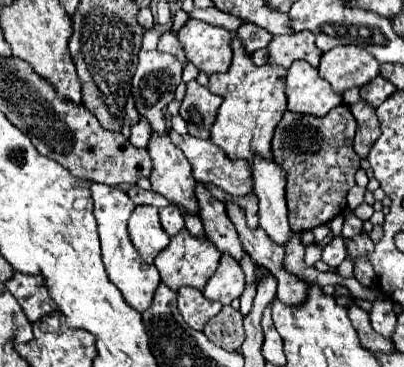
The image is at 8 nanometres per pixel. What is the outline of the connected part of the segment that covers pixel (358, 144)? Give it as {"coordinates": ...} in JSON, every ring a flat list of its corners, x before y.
{"coordinates":[[357,101,349,105,353,117,357,119,357,133,353,139,353,149,359,157,367,157,367,151,375,143,375,139,381,135,379,119,375,115,375,107,371,107,367,101]]}

